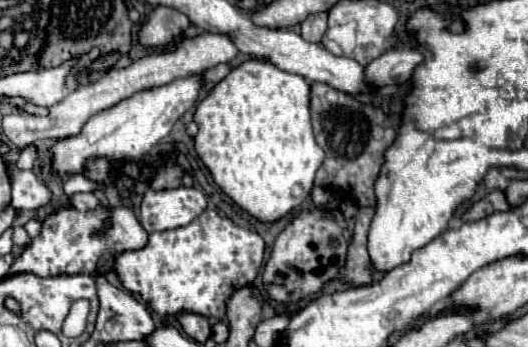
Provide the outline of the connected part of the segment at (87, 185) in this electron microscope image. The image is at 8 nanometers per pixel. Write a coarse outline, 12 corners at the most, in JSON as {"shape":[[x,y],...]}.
{"shape":[[72,175],[64,183],[64,193],[98,191],[104,185],[84,177]]}

